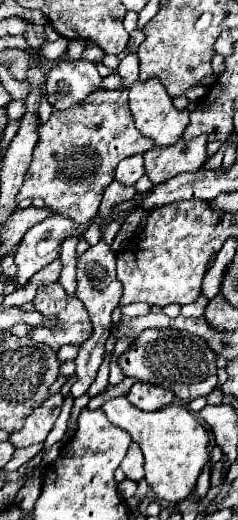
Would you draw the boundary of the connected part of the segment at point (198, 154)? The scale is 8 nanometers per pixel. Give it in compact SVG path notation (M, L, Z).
M198 136L192 142L180 140L176 146L154 146L144 154L146 176L154 182L166 182L182 172L196 172L206 162L206 136Z

